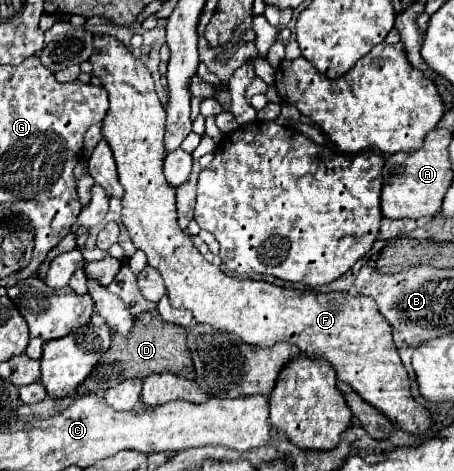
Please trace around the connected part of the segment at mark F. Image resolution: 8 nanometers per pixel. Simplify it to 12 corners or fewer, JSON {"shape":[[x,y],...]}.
{"shape":[[93,34],[121,218],[171,304],[295,344],[403,432],[431,412],[373,298],[227,276],[179,228],[151,72]]}

